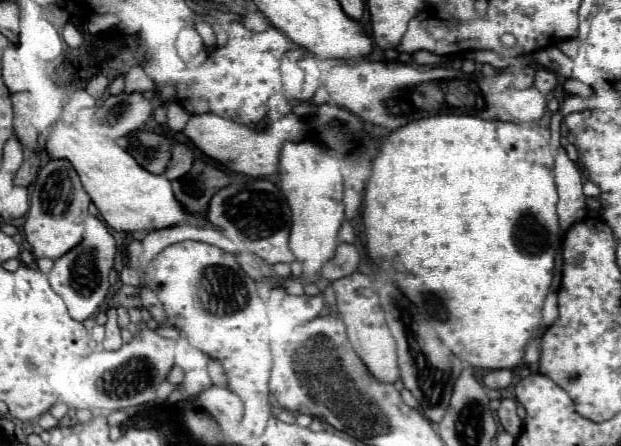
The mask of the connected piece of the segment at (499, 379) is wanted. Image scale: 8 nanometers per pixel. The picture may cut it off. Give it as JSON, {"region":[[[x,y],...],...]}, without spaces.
{"region":[[[492,370],[484,376],[484,384],[488,388],[496,388],[496,390],[510,386],[512,380],[514,380],[514,370]]]}

